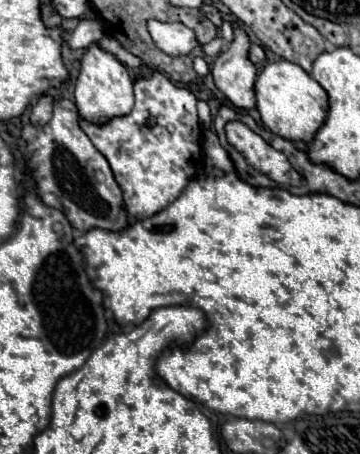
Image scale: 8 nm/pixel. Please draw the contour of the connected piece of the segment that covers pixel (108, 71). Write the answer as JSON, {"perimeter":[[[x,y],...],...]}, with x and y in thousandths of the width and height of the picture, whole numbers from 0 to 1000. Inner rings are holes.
{"perimeter":[[[269,90],[236,104],[236,121],[225,126],[225,156],[208,183],[208,231],[219,249],[258,271],[292,271],[369,240],[369,174],[353,148],[314,117],[281,108]]]}

